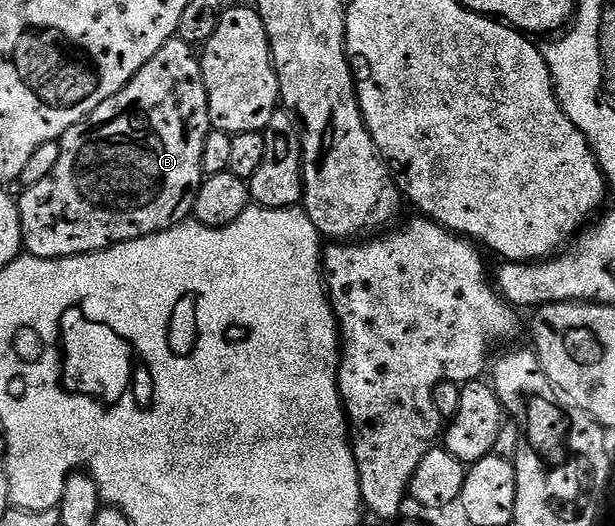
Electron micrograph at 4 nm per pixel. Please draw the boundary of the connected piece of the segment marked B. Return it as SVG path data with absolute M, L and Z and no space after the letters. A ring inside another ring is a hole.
M178 39L167 41L165 47L161 47L161 51L157 51L157 55L153 55L153 59L149 59L149 63L145 63L145 67L141 67L141 71L137 71L137 75L133 75L133 79L129 79L129 83L121 87L117 95L113 95L113 99L105 99L105 103L101 103L97 111L93 111L81 123L69 127L69 131L65 131L65 135L58 140L61 147L61 159L57 159L57 167L53 167L53 171L49 171L49 175L45 175L41 183L28 185L22 190L23 194L18 194L17 204L23 232L23 249L30 256L40 257L46 261L58 257L76 257L108 249L111 245L141 239L145 235L160 233L188 220L195 212L195 200L200 187L205 183L201 167L201 151L205 149L205 139L212 128L203 67L196 50Z

